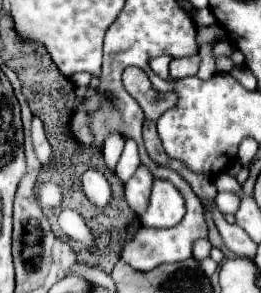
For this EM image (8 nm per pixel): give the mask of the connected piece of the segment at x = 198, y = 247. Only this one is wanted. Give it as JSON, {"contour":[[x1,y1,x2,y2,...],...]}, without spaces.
{"contour":[[198,240,194,242,194,258,196,260,204,260,210,256,210,250,212,250,212,244,208,240]]}

